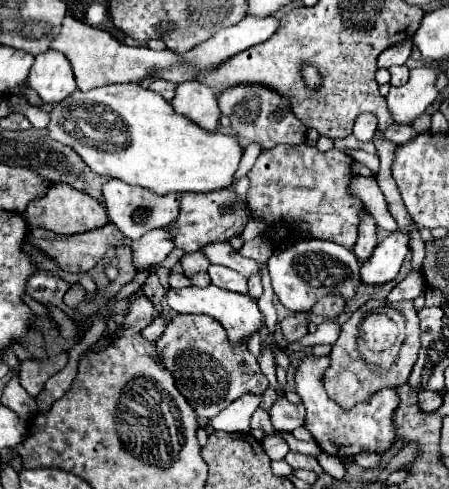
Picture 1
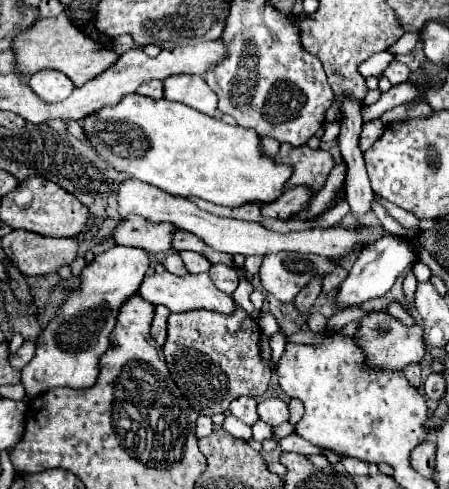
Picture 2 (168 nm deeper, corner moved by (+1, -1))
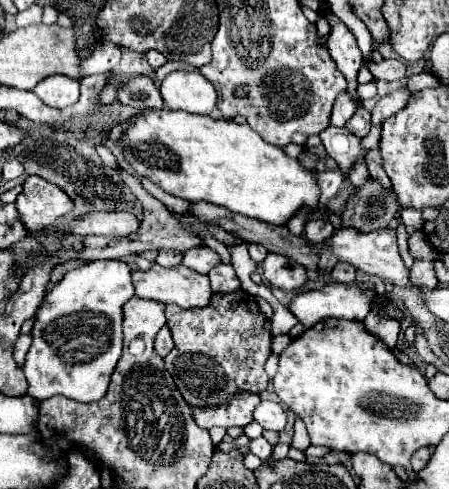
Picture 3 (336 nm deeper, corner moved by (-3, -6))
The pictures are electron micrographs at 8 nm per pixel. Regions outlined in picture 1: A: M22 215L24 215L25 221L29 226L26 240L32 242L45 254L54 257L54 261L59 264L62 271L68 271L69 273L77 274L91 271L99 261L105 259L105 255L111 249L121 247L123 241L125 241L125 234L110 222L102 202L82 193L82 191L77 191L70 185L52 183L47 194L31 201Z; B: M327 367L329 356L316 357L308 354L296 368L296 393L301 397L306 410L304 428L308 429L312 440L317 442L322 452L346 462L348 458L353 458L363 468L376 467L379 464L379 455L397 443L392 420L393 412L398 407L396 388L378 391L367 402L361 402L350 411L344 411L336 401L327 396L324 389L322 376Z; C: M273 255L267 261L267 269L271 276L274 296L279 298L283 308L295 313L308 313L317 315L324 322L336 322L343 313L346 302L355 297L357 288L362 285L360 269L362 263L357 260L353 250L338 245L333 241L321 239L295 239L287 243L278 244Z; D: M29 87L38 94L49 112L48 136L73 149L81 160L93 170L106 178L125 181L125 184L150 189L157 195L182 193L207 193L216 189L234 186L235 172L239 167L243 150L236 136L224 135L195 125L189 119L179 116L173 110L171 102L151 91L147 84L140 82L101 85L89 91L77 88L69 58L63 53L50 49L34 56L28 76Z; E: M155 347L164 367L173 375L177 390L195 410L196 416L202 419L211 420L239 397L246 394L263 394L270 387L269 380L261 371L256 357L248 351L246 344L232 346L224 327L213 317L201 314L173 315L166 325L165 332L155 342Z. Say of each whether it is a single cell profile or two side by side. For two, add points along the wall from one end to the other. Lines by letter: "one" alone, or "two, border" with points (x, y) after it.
A: two, border (109, 223), (74, 234), (58, 234), (38, 226), (29, 227)
B: two, border (378, 455), (372, 451), (364, 451), (358, 452), (351, 457)
C: two, border (346, 301), (341, 296), (325, 296), (310, 309), (310, 313)
D: two, border (77, 88), (63, 100), (46, 105)
E: one

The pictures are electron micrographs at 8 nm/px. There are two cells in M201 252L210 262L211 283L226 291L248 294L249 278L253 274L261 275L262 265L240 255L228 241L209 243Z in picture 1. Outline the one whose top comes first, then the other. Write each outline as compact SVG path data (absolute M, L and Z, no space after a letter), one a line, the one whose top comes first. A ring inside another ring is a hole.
M228 241L209 243L201 248L201 252L209 259L210 264L224 265L237 271L248 280L253 275L261 275L261 266L257 261L247 259L235 251Z
M210 264L208 273L211 283L216 287L226 291L248 294L248 279L237 273L237 271L233 271L233 269L229 269L224 265Z

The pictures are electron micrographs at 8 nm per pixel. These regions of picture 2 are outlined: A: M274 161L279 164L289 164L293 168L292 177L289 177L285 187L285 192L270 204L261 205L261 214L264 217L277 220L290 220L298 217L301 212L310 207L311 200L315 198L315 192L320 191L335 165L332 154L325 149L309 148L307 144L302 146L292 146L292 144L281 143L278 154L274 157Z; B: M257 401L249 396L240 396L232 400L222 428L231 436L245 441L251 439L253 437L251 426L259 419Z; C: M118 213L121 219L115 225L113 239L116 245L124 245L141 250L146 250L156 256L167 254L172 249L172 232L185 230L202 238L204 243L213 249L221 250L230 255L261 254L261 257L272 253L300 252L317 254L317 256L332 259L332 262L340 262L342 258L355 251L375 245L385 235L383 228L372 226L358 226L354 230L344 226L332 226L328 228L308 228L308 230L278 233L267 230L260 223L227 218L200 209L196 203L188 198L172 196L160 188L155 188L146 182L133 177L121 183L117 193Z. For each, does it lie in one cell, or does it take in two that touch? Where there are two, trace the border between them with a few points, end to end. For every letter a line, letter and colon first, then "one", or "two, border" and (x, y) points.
A: two, border (285, 189), (291, 188), (294, 185), (304, 184), (308, 185), (314, 192)
B: two, border (228, 413), (235, 415), (250, 426)
C: two, border (121, 219), (130, 213), (136, 213), (148, 220), (170, 223), (177, 229)

